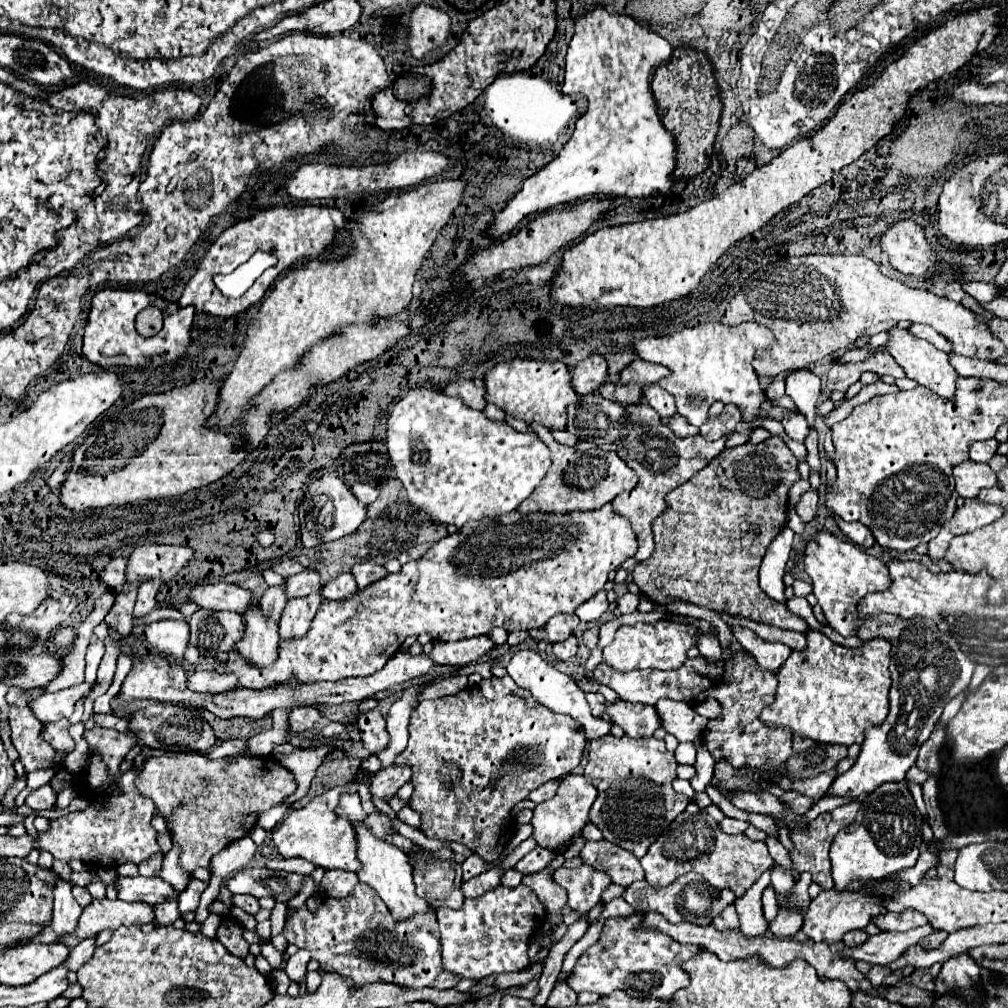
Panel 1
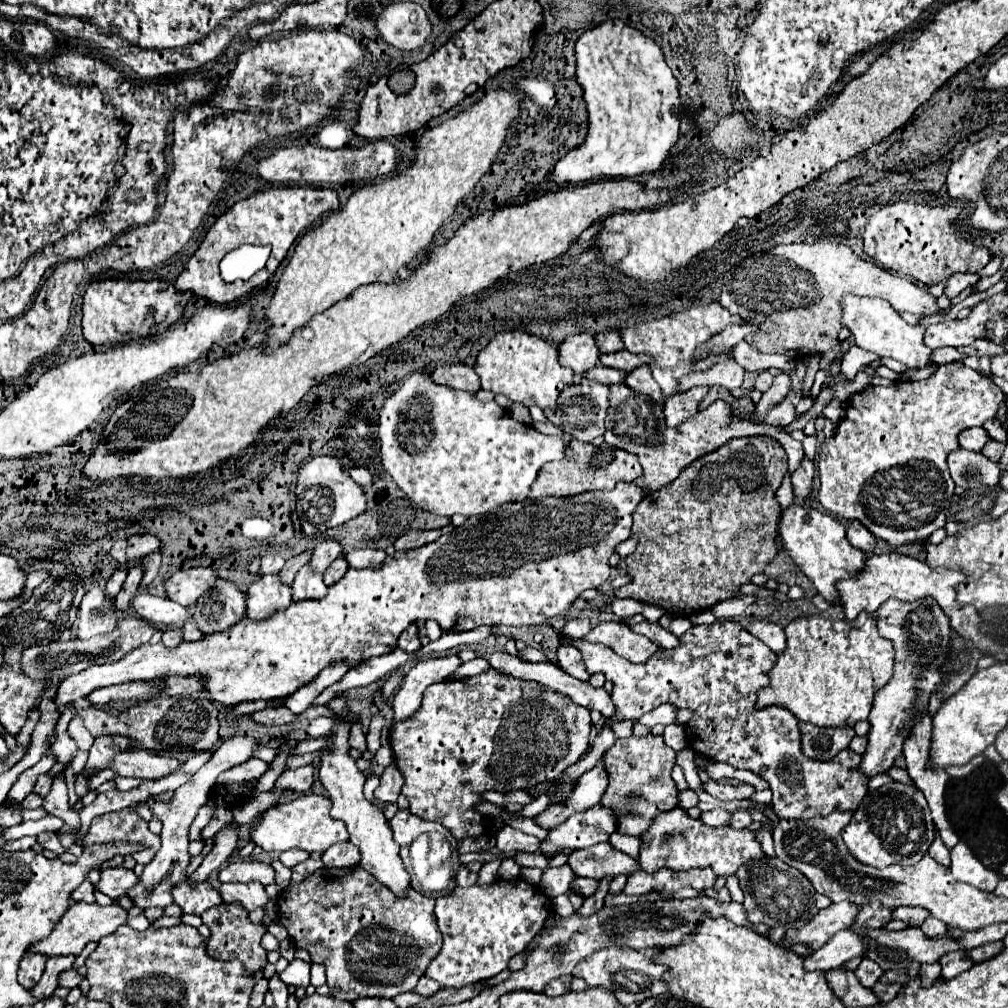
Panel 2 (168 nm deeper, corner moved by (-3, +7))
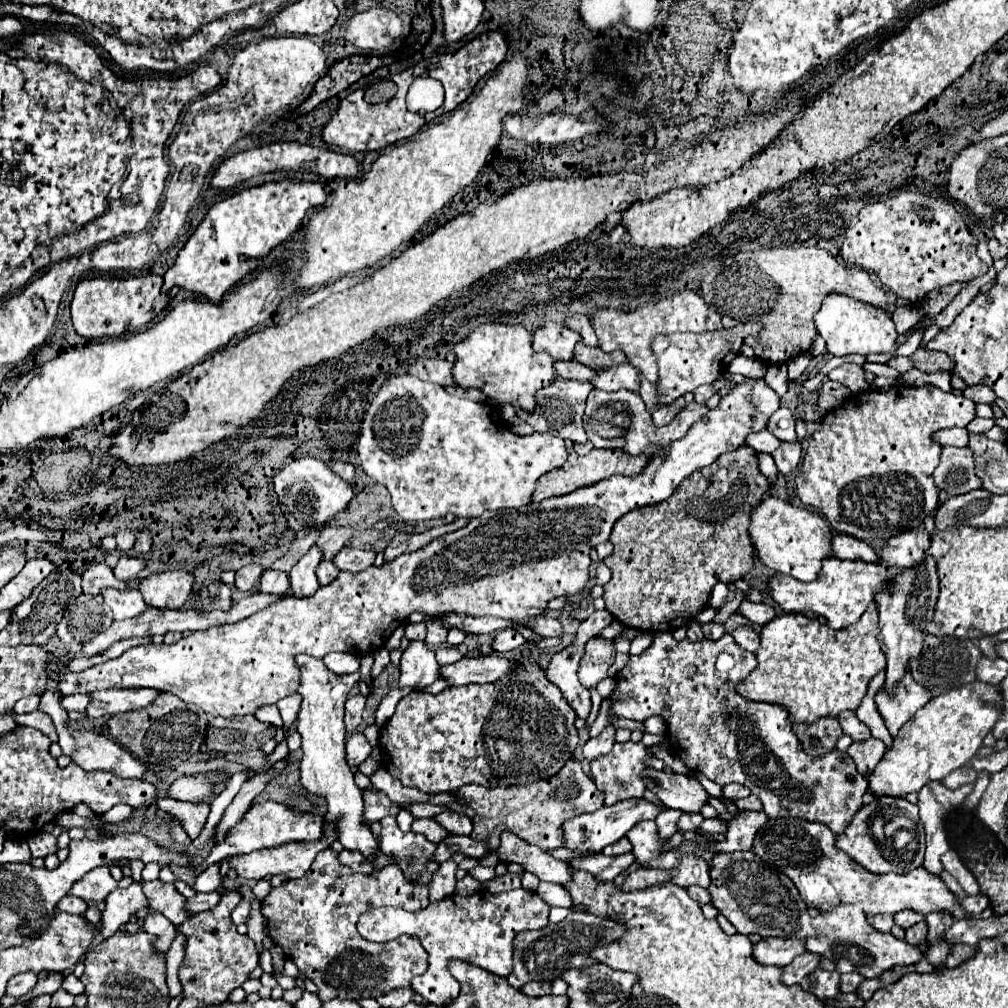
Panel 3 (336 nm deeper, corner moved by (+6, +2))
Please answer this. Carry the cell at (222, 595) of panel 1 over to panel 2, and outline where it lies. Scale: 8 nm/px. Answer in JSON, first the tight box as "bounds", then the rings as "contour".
{"bounds":[163,568,219,606],"contour":[[[181,568],[163,582],[163,588],[169,600],[179,602],[181,606],[191,606],[203,592],[213,588],[217,580],[219,578],[213,568]]]}

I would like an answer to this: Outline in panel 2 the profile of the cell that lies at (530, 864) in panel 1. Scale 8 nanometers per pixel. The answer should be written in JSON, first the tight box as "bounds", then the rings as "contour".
{"bounds":[541,804,617,854],"contour":[[[601,804],[569,816],[561,826],[549,830],[549,838],[541,844],[541,854],[555,854],[561,848],[591,848],[607,842],[617,832],[617,818],[613,808]]]}

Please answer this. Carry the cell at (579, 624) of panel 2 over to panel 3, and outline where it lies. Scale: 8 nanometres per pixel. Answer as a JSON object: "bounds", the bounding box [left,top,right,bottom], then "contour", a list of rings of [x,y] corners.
{"bounds":[526,617,562,637],"contour":[[[538,617],[526,623],[526,627],[530,627],[532,631],[536,631],[542,637],[560,637],[562,635],[562,623],[558,619],[550,619],[550,617]]]}

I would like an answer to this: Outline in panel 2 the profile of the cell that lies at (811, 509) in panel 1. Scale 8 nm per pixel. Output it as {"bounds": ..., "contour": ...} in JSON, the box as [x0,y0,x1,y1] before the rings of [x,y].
{"bounds":[793,456,815,498],"contour":[[[803,456],[799,468],[793,472],[793,490],[795,490],[795,496],[799,496],[799,498],[809,496],[811,484],[813,484],[813,476],[815,476],[815,464],[807,456]]]}

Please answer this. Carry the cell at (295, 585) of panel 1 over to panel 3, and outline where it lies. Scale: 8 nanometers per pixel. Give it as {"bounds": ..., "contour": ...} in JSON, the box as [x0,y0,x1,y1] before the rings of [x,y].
{"bounds":[316,527,352,561],"contour":[[[324,527],[316,541],[316,545],[320,545],[322,551],[322,561],[332,561],[336,553],[348,545],[350,537],[352,537],[350,527]]]}

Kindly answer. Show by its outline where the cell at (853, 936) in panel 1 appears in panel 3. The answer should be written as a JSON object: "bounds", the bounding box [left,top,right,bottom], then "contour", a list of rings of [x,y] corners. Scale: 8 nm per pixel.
{"bounds":[868,915,894,933],"contour":[[[870,915],[870,917],[868,917],[868,923],[870,923],[874,929],[882,931],[882,933],[888,933],[888,931],[892,929],[892,925],[894,925],[892,915]]]}

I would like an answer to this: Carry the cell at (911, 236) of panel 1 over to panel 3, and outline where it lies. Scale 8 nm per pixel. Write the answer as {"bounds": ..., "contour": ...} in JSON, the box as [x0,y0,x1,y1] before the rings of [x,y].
{"bounds":[842,189,982,303],"contour":[[[900,189],[852,217],[844,233],[842,255],[846,263],[876,273],[898,297],[920,303],[932,289],[982,275],[982,259],[976,255],[976,245],[978,241],[970,235],[952,203]]]}

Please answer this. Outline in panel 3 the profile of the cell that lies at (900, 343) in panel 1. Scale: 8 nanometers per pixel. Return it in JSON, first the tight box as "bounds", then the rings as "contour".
{"bounds":[814,293,898,357],"contour":[[[840,293],[828,295],[822,303],[822,311],[814,315],[814,321],[820,335],[826,339],[828,351],[836,357],[844,357],[852,353],[860,353],[866,357],[872,353],[894,353],[898,349],[898,333],[888,313],[880,307],[854,301],[848,295],[840,295]]]}

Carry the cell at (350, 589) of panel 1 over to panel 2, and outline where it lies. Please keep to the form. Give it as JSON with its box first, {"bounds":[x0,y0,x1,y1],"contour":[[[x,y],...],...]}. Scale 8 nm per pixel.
{"bounds":[325,556,349,586],"contour":[[[339,556],[327,570],[325,570],[325,584],[327,586],[331,586],[331,584],[335,584],[337,580],[341,580],[343,578],[343,574],[349,570],[349,564],[347,564],[347,560],[343,558],[343,556]]]}

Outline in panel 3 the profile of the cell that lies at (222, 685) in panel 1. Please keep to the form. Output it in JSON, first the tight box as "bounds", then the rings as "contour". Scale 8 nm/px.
{"bounds":[88,689,160,717],"contour":[[[108,689],[92,693],[92,701],[88,705],[88,717],[116,715],[124,711],[134,711],[150,705],[160,691],[156,689]]]}

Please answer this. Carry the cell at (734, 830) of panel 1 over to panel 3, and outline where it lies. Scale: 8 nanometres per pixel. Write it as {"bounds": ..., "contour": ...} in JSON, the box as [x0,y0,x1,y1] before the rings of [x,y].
{"bounds":[678,813,704,831],"contour":[[[684,813],[680,817],[680,821],[678,821],[678,827],[682,831],[698,831],[700,825],[702,825],[702,821],[704,821],[702,813]]]}

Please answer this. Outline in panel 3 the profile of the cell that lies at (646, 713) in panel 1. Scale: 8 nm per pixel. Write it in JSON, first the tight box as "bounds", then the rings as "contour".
{"bounds":[440,657,516,685],"contour":[[[462,657],[458,663],[446,665],[440,669],[440,675],[448,679],[450,685],[468,685],[468,683],[494,683],[506,673],[516,669],[516,661],[504,657]]]}

